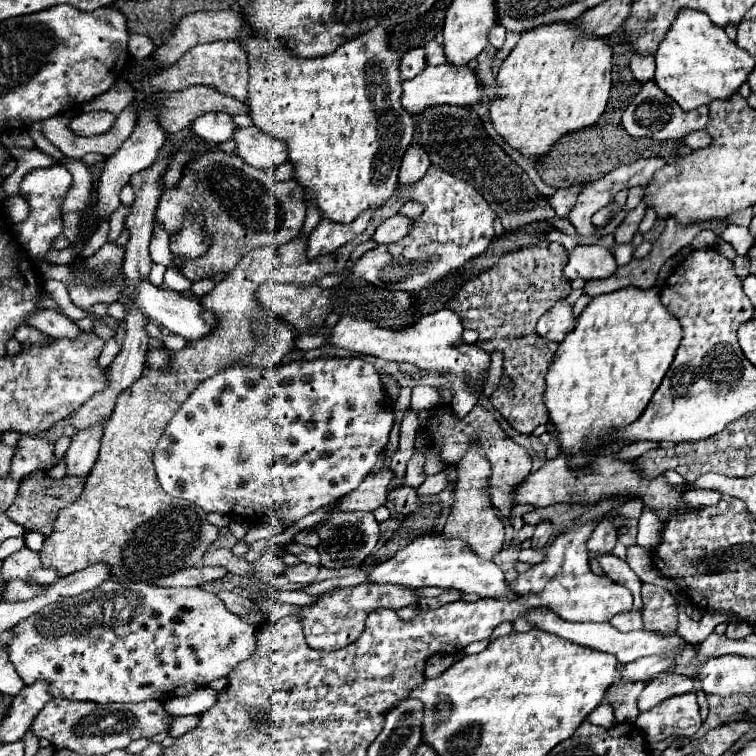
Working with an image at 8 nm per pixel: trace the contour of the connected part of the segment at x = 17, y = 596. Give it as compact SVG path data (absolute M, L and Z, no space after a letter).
M13 579L13 581L7 583L7 587L5 587L7 601L23 601L23 599L31 599L31 597L37 597L39 591L43 591L43 587L31 587L31 585L23 583L21 579Z

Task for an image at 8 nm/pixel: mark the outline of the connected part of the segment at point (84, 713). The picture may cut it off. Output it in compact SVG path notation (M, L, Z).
M55 697L31 723L31 731L41 739L51 741L55 749L69 749L81 755L105 755L113 749L125 749L135 739L149 739L157 733L165 733L173 719L163 711L163 703L91 703L91 701L69 701Z

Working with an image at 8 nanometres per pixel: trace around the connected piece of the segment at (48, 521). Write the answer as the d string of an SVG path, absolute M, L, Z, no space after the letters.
M31 473L29 477L23 479L17 493L17 501L9 507L9 515L23 515L25 529L39 531L47 537L53 529L53 521L59 509L71 505L81 495L81 489L83 489L83 479L79 477L63 477L59 481L51 481L45 477L45 473Z

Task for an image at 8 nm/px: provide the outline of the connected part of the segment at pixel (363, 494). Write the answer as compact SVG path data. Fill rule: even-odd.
M381 465L381 469L373 475L367 475L363 483L347 493L339 503L335 503L331 511L375 511L377 507L387 503L387 489L393 479L393 469L387 465Z

